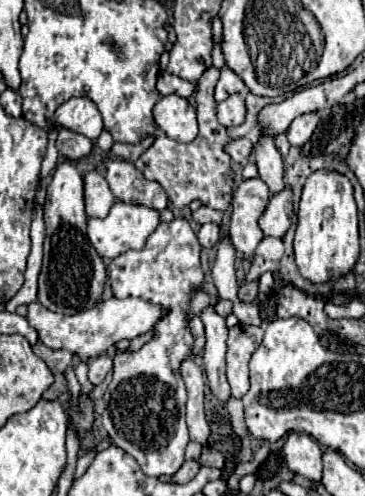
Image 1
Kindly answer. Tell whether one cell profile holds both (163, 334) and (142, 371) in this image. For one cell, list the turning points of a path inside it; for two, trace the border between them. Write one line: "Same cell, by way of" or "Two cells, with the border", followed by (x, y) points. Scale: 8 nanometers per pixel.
Same cell, by way of (153, 363)

